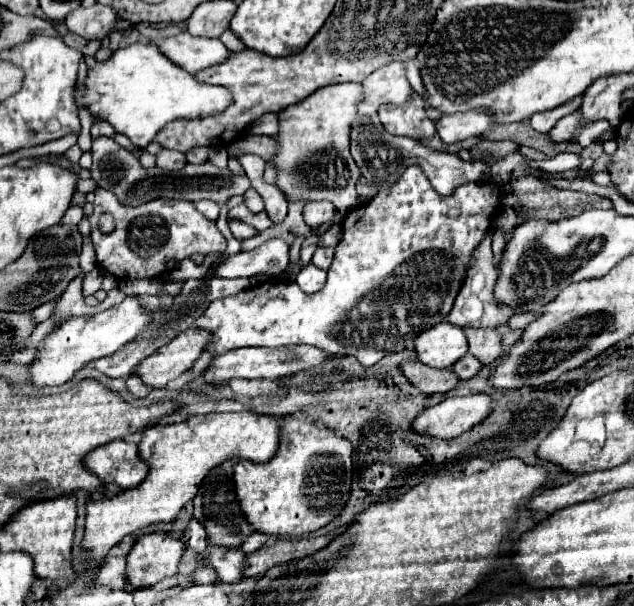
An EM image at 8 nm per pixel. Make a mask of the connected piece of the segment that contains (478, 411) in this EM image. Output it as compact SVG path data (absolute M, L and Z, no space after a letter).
M485 392L469 396L447 396L443 402L421 412L413 422L413 430L449 440L483 422L483 418L487 418L491 412L491 406L493 400Z

